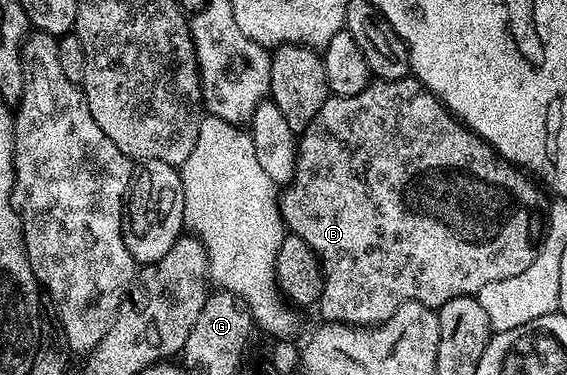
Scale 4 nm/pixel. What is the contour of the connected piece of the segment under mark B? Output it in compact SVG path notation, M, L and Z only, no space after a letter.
M412 75L402 80L370 82L354 96L330 95L315 114L313 121L300 133L297 142L295 174L280 193L282 221L290 233L303 238L321 261L323 290L319 301L321 320L331 324L376 326L382 324L403 302L414 300L431 309L442 308L451 298L476 294L487 282L499 282L515 274L523 274L531 266L535 241L543 228L542 189L522 169L501 159L486 140L481 140L466 128L440 100L430 94Z

